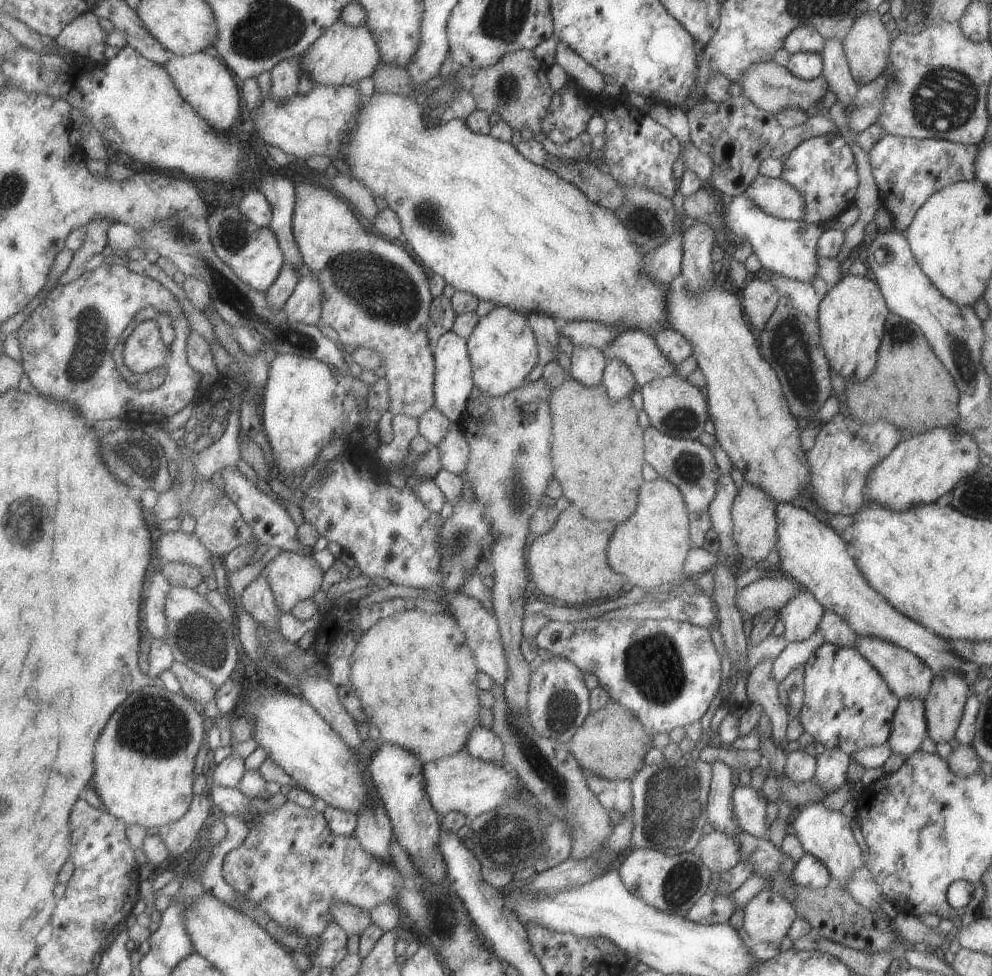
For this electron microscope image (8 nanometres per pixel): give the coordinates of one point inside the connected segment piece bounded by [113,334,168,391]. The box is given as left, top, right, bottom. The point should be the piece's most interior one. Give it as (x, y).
(148, 381)

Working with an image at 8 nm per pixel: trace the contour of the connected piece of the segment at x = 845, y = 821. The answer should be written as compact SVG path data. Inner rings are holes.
M822 801L809 804L803 810L795 810L788 823L789 831L797 836L805 853L822 862L829 871L833 884L842 889L845 888L849 876L864 865L865 858L851 832L851 820L837 810L829 810Z

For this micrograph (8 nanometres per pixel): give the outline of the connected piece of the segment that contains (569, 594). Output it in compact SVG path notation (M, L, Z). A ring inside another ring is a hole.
M575 504L569 506L549 534L532 537L527 549L530 580L542 594L567 605L581 607L585 601L608 600L625 584L625 578L615 574L605 562L605 546L613 528L613 522L585 520Z

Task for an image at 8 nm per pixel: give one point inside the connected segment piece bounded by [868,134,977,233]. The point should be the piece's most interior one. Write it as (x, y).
(906, 171)

